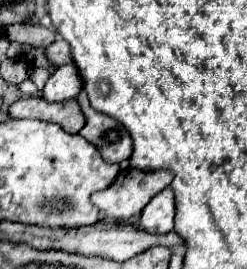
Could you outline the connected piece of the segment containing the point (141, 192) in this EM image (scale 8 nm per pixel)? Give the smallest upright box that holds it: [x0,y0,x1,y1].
[90,167,172,221]

